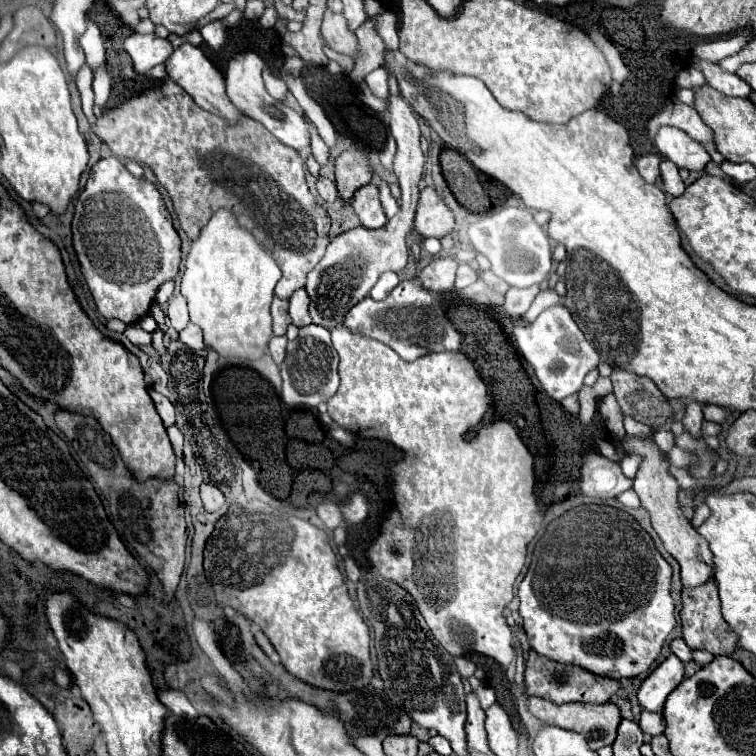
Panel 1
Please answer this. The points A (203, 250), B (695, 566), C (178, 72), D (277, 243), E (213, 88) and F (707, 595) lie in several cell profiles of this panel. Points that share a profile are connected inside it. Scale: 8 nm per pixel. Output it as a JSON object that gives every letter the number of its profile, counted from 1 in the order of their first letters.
{"A":1,"B":2,"C":3,"D":4,"E":3,"F":5}

